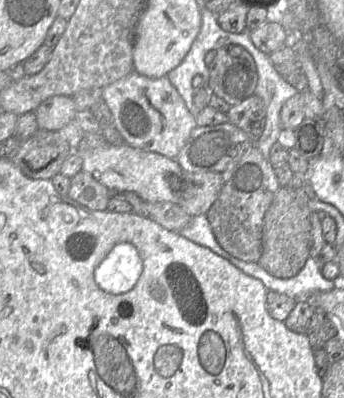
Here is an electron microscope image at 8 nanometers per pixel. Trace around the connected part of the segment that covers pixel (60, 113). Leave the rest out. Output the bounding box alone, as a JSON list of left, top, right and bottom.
[34,95,77,131]

